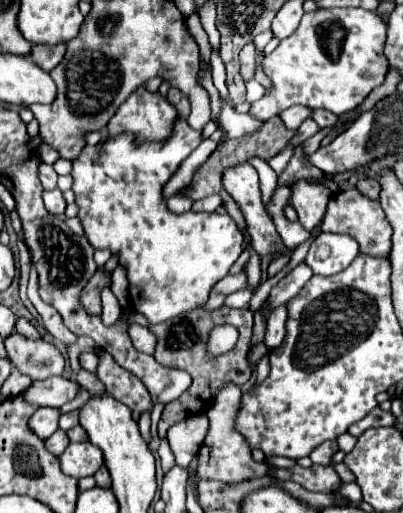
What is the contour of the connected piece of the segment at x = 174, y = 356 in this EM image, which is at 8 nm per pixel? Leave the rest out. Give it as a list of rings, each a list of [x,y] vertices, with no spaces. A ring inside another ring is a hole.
[[[221,306],[219,310],[213,310],[213,312],[191,310],[187,314],[179,314],[167,322],[161,322],[161,324],[149,326],[149,328],[159,338],[155,354],[153,354],[155,360],[165,362],[165,366],[187,370],[193,378],[193,384],[189,386],[187,394],[181,394],[175,402],[169,402],[163,408],[163,414],[159,420],[159,438],[167,436],[167,430],[171,428],[171,424],[181,422],[187,416],[205,412],[205,408],[211,406],[211,400],[215,400],[215,396],[227,382],[235,382],[237,386],[243,386],[251,378],[251,366],[247,362],[247,352],[249,352],[251,328],[253,328],[253,312],[249,312],[249,310],[237,310],[237,308],[229,308],[229,306]],[[221,324],[235,326],[239,330],[239,340],[233,350],[229,350],[221,356],[211,356],[207,352],[209,334],[215,326],[221,326]]]

